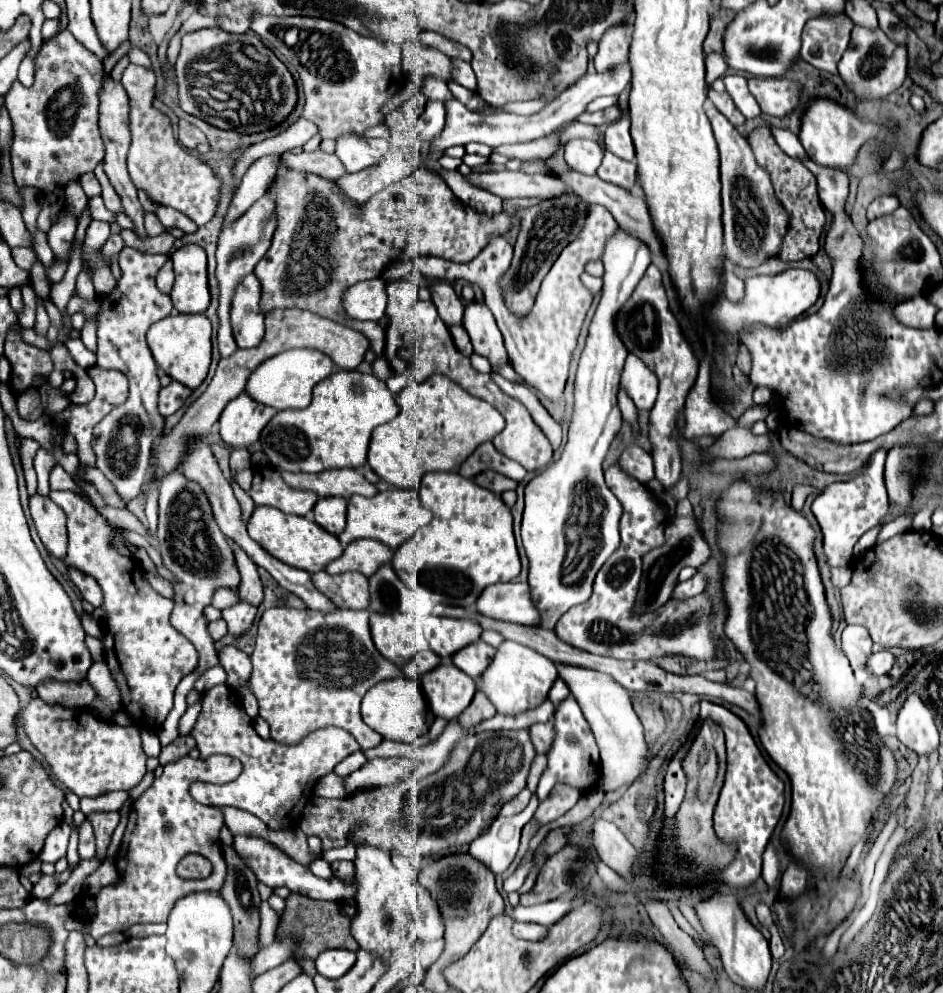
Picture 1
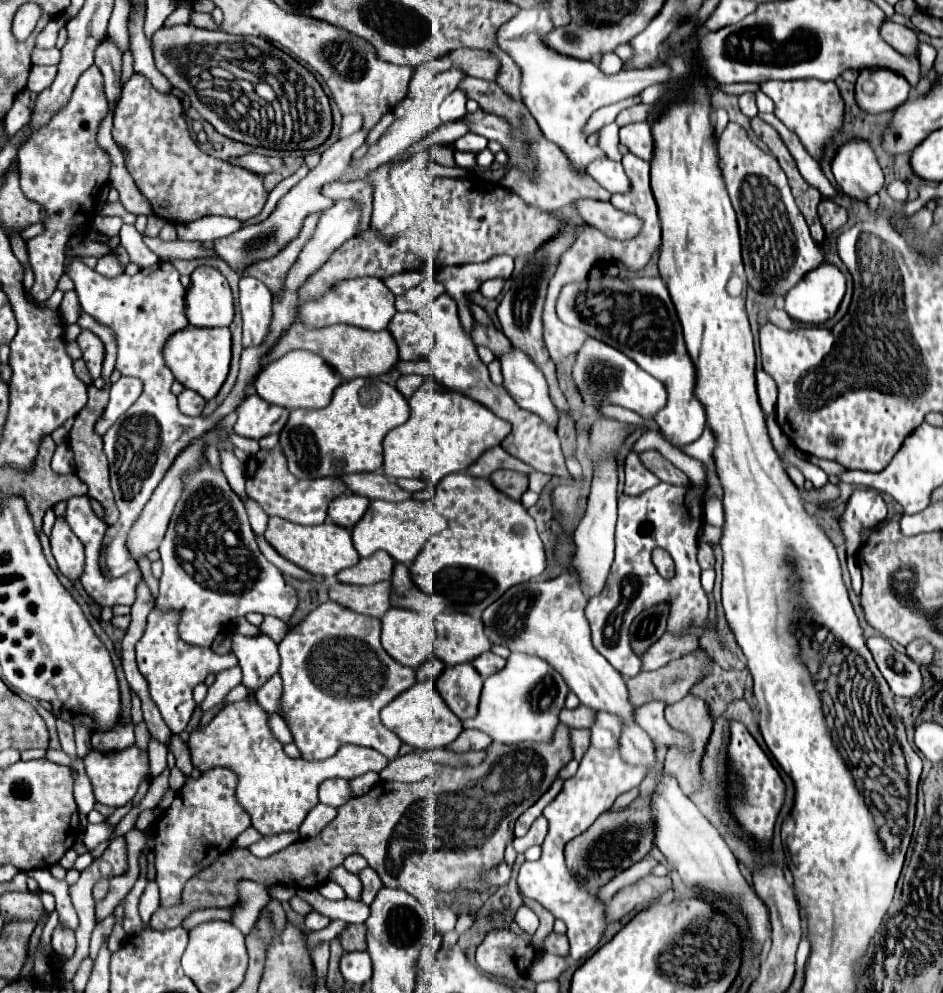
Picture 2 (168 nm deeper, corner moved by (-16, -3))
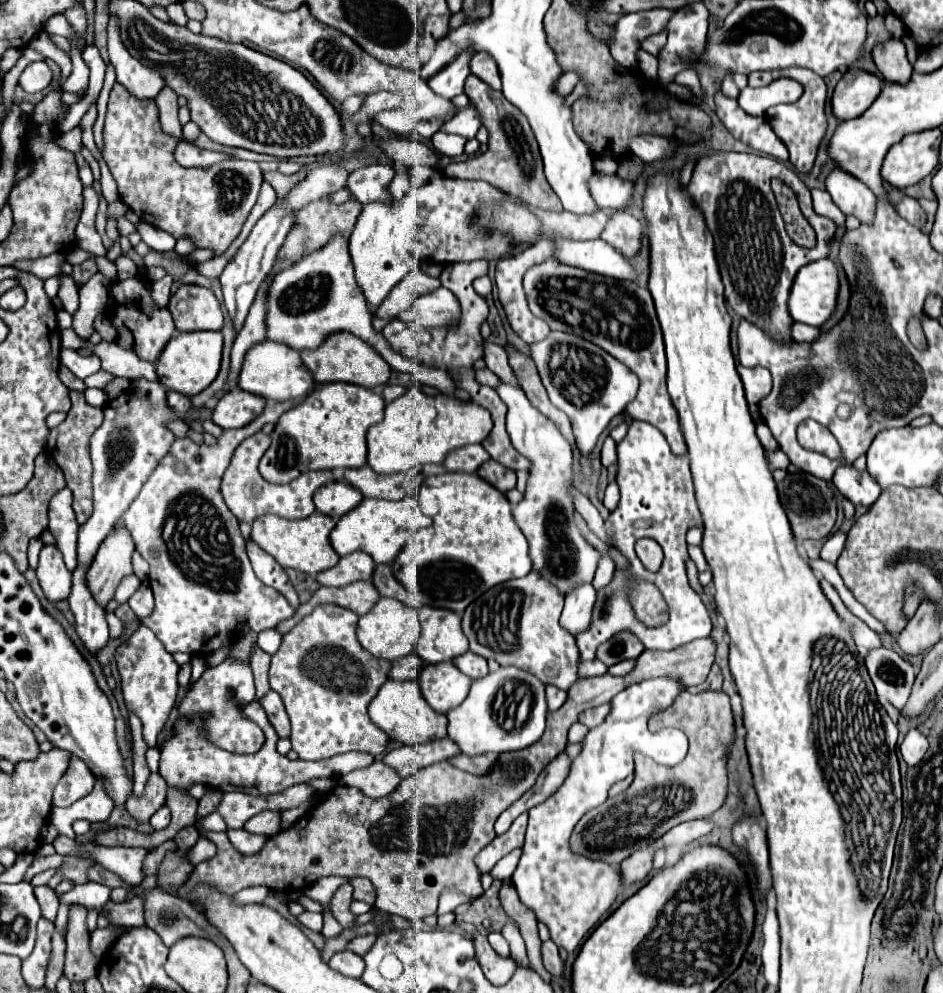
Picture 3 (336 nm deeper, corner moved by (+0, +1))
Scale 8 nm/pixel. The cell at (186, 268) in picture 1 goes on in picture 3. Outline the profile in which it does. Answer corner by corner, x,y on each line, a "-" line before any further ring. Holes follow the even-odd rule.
184,285
170,299
168,311
172,313
178,331
220,331
224,317
218,299
212,291
198,285
-
178,301
186,301
188,309
180,313

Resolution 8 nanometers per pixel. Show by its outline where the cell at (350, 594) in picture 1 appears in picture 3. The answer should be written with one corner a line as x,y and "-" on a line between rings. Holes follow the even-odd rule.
356,581
356,583
346,585
342,589
320,587
312,595
312,599
308,603
304,603
304,605
298,607
298,613
296,613
294,621
300,621
308,613
312,613
314,607
326,605
326,603
332,603
332,605
338,605
338,607
344,607
344,609
350,609
356,615
364,615
364,613
368,613
374,607
374,603
378,601
378,597
380,595
376,593
376,587
370,581

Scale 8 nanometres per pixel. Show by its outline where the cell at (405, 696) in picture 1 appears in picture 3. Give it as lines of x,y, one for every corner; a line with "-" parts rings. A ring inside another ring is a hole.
388,679
378,695
372,699
368,707
370,719
374,725
378,725
390,739
400,741
404,745
420,745
434,739
446,737
446,715
436,713
422,697
418,681
392,681

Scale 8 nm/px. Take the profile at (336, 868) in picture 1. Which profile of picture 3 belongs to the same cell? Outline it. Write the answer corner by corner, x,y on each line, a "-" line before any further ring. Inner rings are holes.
352,877
350,883
352,883
352,887
354,887
354,897
356,897
358,901
366,901
368,905
374,905
374,901
376,901
376,889
374,889
374,885
372,885
368,879

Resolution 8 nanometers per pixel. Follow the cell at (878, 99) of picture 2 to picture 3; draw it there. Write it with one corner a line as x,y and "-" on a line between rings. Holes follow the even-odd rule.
850,69
836,85
832,95
832,113
838,121
860,117
880,95
882,79
862,71

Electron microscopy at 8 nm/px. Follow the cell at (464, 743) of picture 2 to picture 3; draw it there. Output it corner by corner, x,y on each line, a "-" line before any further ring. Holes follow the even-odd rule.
444,737
440,741
430,741
424,745
402,745
398,749
392,749
390,753
386,753
386,757
382,761
386,765
394,767
402,777
410,777
410,775
418,773
420,769
434,765
438,761
450,759
458,753
460,751
456,749
456,745
452,745
452,739

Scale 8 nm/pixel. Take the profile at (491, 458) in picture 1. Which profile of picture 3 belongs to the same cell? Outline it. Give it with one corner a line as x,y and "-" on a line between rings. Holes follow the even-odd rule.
466,445
460,449
454,449
444,459
446,471
464,471
464,473
476,473
482,463
486,463
490,455
482,445

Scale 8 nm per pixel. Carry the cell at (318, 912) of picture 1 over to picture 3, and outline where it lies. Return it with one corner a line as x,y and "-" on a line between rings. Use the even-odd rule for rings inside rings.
364,935
364,937
356,937
356,939
352,939
352,941
348,943
348,949
350,949
352,953
356,953
356,955
364,957
364,955
370,951
370,947
374,945
374,941
376,941
376,935

